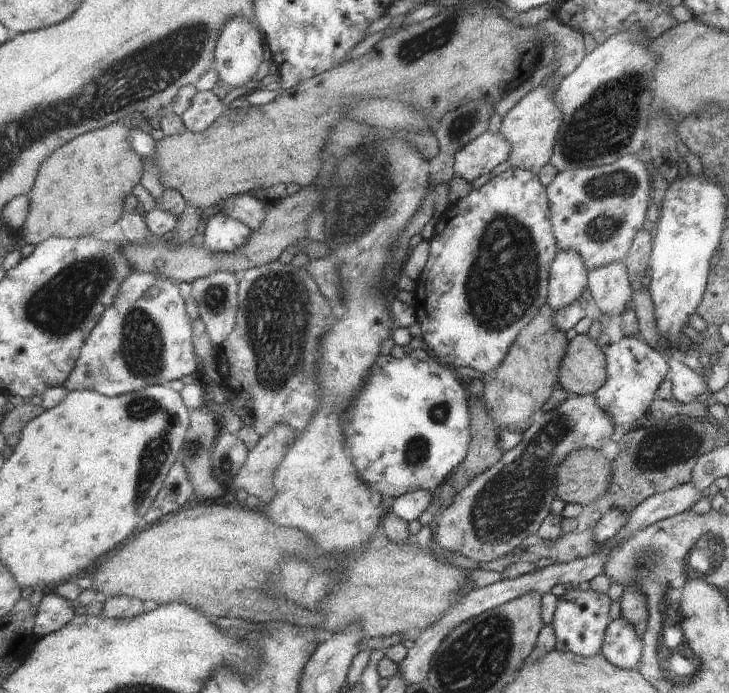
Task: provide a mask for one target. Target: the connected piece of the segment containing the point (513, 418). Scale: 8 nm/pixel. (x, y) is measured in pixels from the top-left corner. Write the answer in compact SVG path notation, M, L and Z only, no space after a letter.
M546 304L539 316L520 334L504 364L483 378L487 409L502 432L525 434L543 413L543 406L547 404L552 392L560 387L561 363L570 341L565 333L553 326L551 320L555 312Z

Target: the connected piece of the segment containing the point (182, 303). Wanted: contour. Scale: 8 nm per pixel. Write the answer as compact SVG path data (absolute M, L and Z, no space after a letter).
M136 271L124 282L115 304L104 313L103 320L92 331L79 365L66 381L66 388L68 391L92 389L109 397L124 396L154 385L168 385L190 374L197 375L199 368L199 355L195 351L195 321L188 314L186 297L178 288L178 282L162 272Z

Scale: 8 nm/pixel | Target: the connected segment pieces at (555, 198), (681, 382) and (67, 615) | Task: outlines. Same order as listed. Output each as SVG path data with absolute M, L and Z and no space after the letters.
M628 155L609 165L565 170L547 186L551 223L560 250L579 252L588 272L621 262L636 233L647 227L650 175L642 161Z
M671 355L667 358L669 364L668 378L672 381L671 389L675 398L674 402L686 404L696 401L696 398L707 388L704 382L705 378L684 365L680 357Z
M54 590L46 591L42 602L38 605L36 632L39 638L57 633L66 628L76 616L76 604L64 598Z

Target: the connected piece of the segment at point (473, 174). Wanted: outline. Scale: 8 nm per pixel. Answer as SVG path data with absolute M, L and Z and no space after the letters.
M500 131L495 134L487 132L457 152L457 176L473 183L484 174L496 170L496 166L500 166L502 162L508 161L512 149L512 143Z

